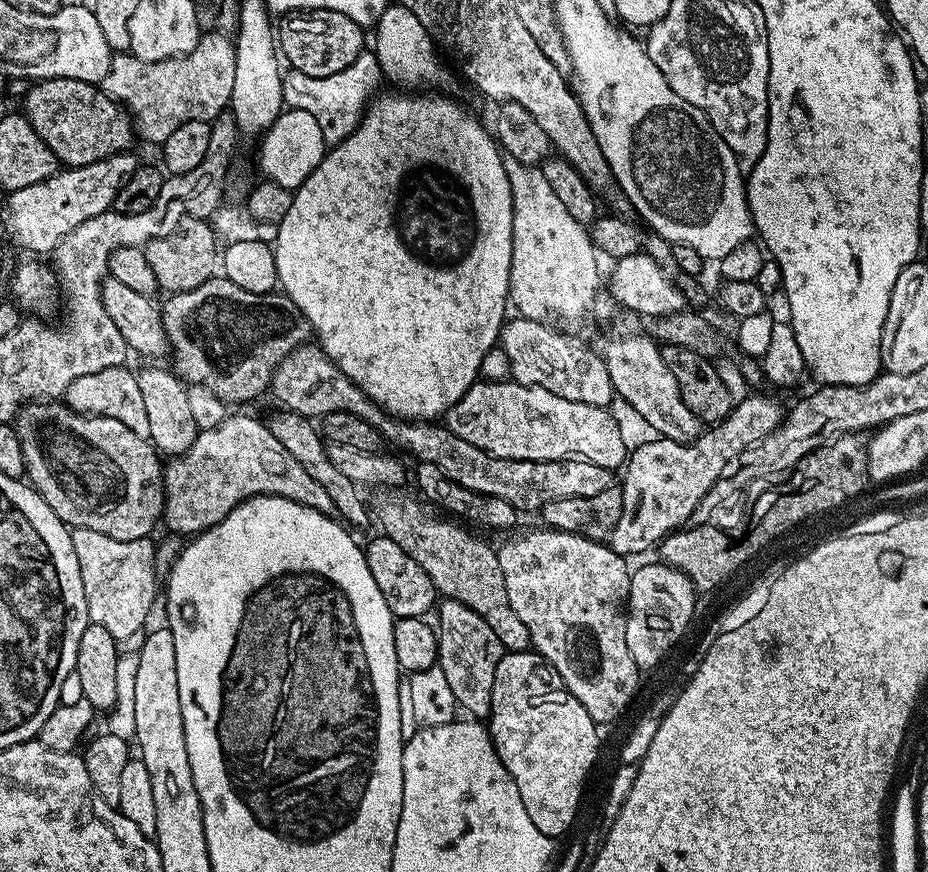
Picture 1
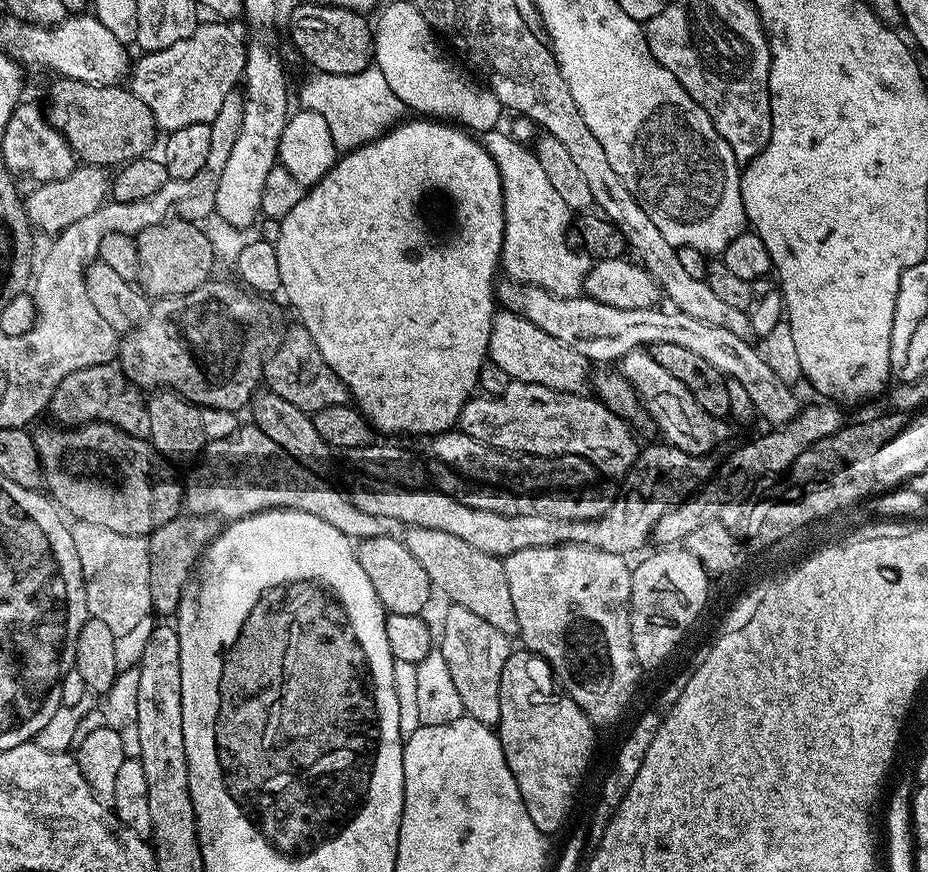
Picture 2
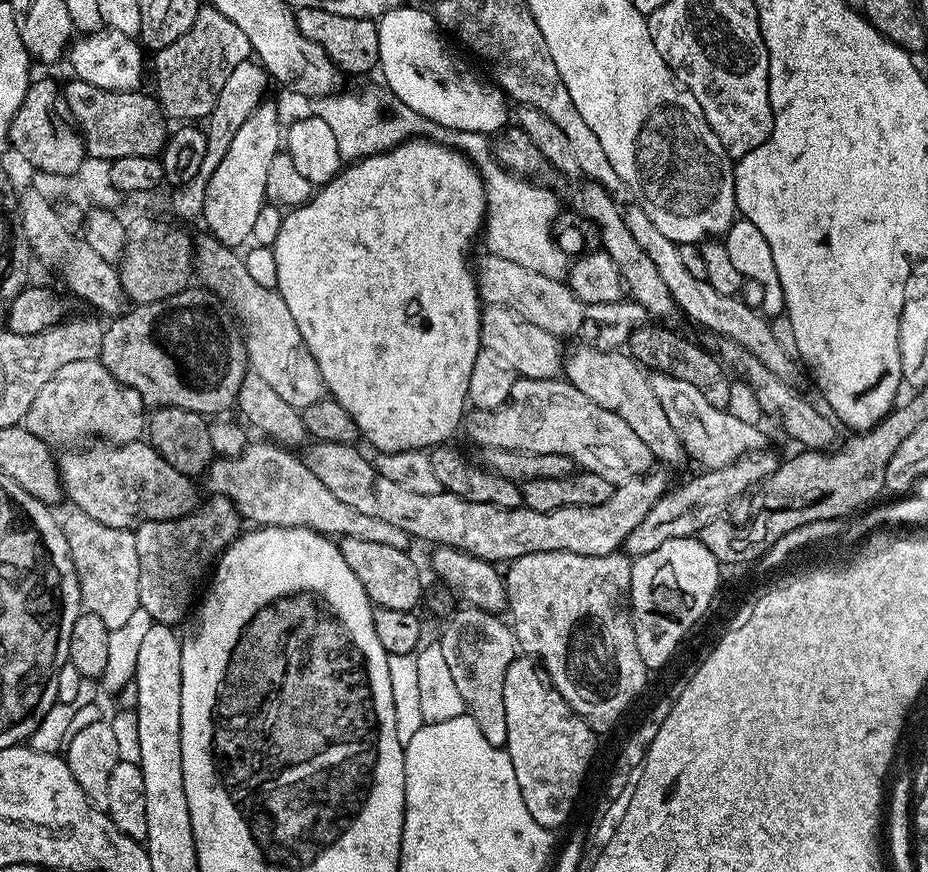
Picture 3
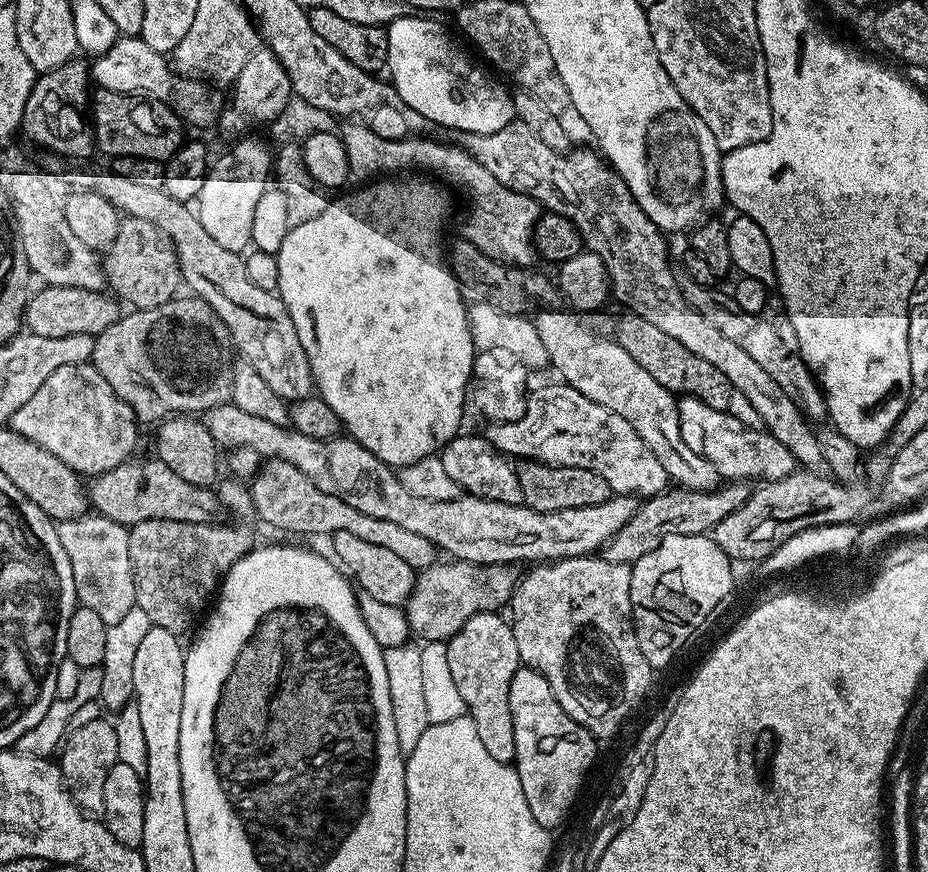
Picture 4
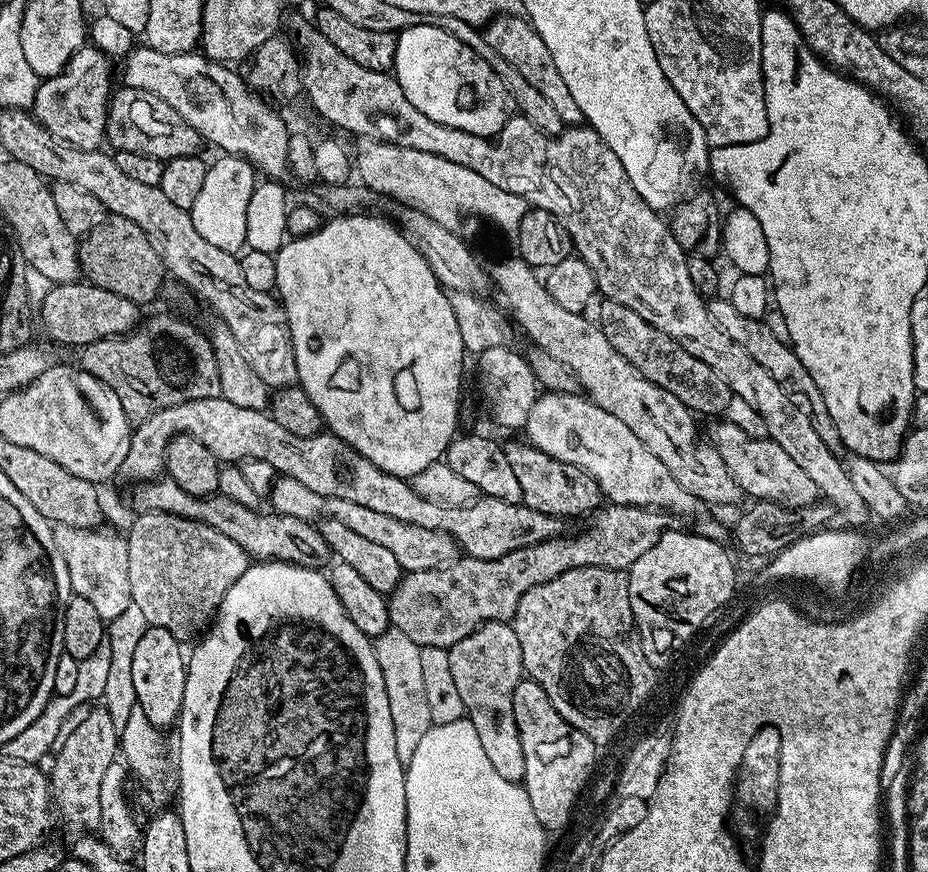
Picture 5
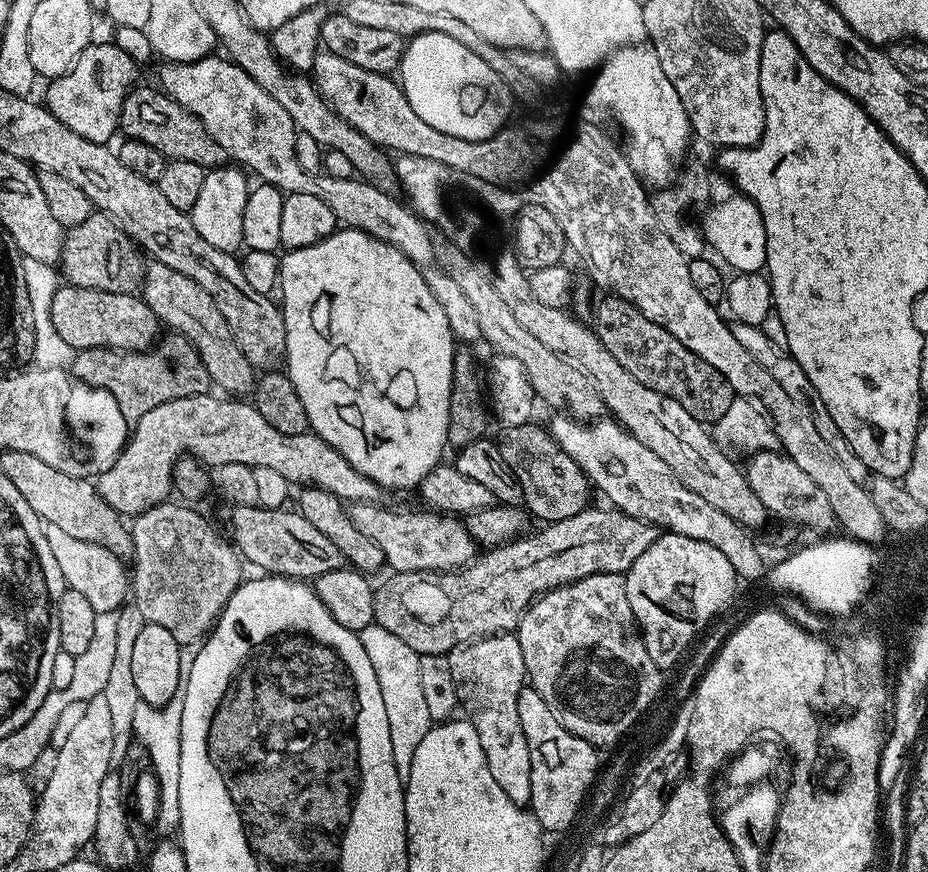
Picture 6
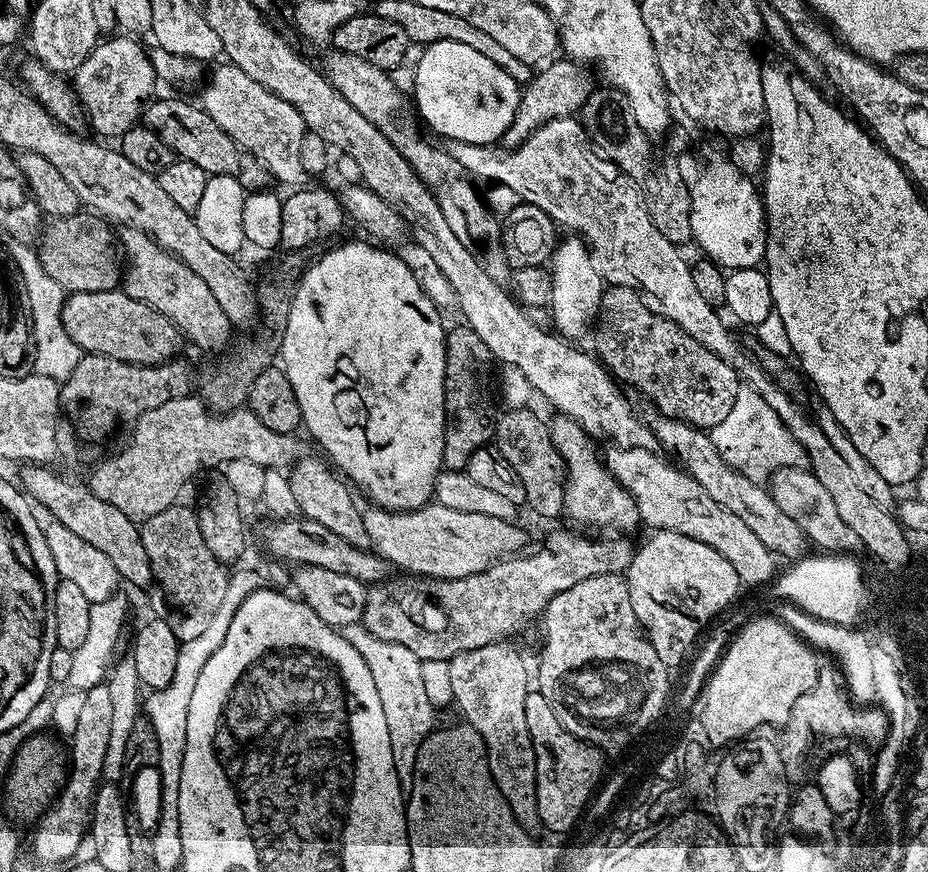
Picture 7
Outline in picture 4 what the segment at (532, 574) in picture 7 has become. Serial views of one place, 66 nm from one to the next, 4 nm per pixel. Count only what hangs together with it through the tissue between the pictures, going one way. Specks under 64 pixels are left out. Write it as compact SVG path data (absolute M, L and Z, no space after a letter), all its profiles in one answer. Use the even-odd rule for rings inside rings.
M728 482L715 490L694 492L690 488L679 486L669 487L657 496L649 496L637 507L634 515L626 521L602 549L604 559L619 564L634 565L638 558L650 554L662 542L662 538L674 534L687 536L702 536L715 529L726 514L736 512L744 507L744 501L749 496L749 489L740 482ZM452 560L443 564L437 562L430 567L423 569L417 575L416 585L412 588L412 593L406 605L406 615L408 618L408 631L413 637L421 636L421 641L442 640L447 642L451 636L458 634L470 618L479 612L494 612L504 607L511 601L512 592L516 588L518 572L510 564L471 564L465 560Z

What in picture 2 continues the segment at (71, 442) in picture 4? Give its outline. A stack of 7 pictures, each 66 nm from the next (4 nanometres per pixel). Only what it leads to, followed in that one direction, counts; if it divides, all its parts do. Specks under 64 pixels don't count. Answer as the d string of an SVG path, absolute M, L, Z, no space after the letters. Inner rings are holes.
M103 364L102 366L86 366L84 370L74 370L72 374L66 374L66 378L62 378L62 382L58 382L58 386L52 394L50 413L52 412L53 416L51 416L51 419L60 426L79 426L103 422L113 424L115 428L129 432L132 436L148 440L150 421L147 414L147 404L145 393L137 388L132 381L127 380L119 367Z

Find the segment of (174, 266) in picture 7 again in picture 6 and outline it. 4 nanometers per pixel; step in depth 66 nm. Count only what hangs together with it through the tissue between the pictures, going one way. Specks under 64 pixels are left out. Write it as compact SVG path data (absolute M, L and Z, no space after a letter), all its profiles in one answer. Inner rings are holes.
M149 263L144 269L142 298L154 310L165 329L185 338L196 347L206 370L210 374L213 385L221 393L232 398L244 398L255 389L258 379L257 369L242 354L230 325L222 318L222 310L214 306L214 298L194 282L194 278L186 278L186 274L178 274L178 270L170 270L170 266Z

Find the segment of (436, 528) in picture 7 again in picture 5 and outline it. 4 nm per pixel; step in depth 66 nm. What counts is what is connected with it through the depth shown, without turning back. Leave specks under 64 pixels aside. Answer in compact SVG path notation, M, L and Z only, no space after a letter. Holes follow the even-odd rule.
M280 476L277 479L276 485L270 493L271 500L271 511L280 516L313 522L319 522L325 518L343 522L360 537L392 551L394 558L398 558L398 566L404 572L442 568L451 564L458 556L454 538L450 538L450 534L446 534L442 530L426 530L423 526L410 526L410 522L398 522L398 518L377 514L375 510L370 510L366 506L358 506L358 502L346 502L346 498L314 494L314 490L309 490L307 486L302 486L302 482L297 482L295 478L289 476Z

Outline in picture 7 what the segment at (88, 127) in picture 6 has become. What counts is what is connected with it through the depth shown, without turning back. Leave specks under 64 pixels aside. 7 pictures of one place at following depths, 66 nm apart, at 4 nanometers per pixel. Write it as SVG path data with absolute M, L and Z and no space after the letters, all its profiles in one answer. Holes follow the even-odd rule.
M116 34L97 43L91 54L76 67L74 89L87 123L100 138L119 138L137 127L146 105L153 99L158 79L149 51L128 34Z

